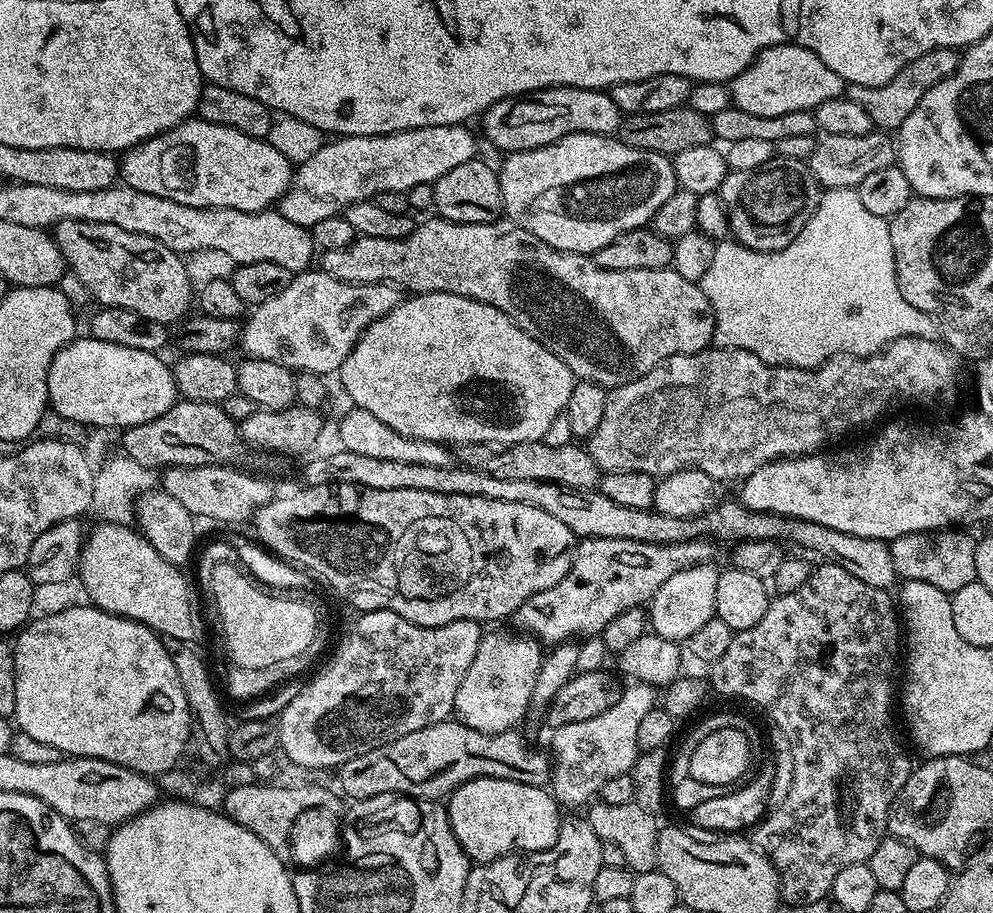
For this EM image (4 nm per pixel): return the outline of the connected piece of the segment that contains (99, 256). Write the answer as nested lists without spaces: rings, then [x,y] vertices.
[[[64,220],[61,224],[55,225],[54,239],[58,250],[62,250],[67,271],[82,282],[83,286],[86,286],[86,290],[89,292],[91,299],[95,301],[96,304],[98,302],[97,305],[105,308],[121,308],[122,310],[133,311],[134,314],[140,315],[144,320],[153,320],[154,322],[167,326],[175,325],[189,315],[190,309],[188,309],[188,307],[190,307],[191,304],[193,307],[194,304],[194,284],[192,288],[192,280],[188,277],[188,268],[184,265],[185,257],[181,255],[181,253],[162,246],[162,242],[158,242],[146,234],[134,234],[130,230],[122,230],[122,226],[114,226],[110,222],[86,222],[85,220]]]

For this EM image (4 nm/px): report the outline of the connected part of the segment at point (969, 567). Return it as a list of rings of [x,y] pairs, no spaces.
[[[937,530],[934,532],[911,532],[894,538],[888,544],[894,570],[901,581],[930,582],[938,590],[949,594],[962,590],[962,586],[977,583],[974,554],[977,541],[971,540],[964,530]]]

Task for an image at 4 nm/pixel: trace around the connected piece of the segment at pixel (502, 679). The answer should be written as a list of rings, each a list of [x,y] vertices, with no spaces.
[[[488,631],[481,635],[478,654],[470,670],[466,670],[458,686],[458,694],[454,694],[452,707],[455,719],[470,726],[470,730],[480,730],[482,734],[510,732],[530,712],[534,682],[538,682],[538,672],[545,653],[540,641],[531,635],[515,635]]]

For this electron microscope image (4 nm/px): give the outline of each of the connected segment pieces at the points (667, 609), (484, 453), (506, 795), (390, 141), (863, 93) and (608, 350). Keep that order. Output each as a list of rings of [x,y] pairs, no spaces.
[[[715,563],[690,566],[686,570],[678,570],[662,582],[662,586],[650,601],[648,622],[651,631],[667,640],[687,641],[715,617],[718,594],[718,578],[720,572]]]
[[[543,440],[522,442],[521,444],[505,444],[503,446],[462,444],[455,449],[454,456],[463,467],[473,468],[475,472],[485,472],[494,478],[530,478],[534,482],[554,482],[578,490],[595,489],[602,477],[601,470],[594,462],[594,458],[589,454],[587,447],[580,445],[579,448],[578,444],[573,442],[566,446],[546,446]]]
[[[479,776],[455,788],[447,797],[446,807],[448,821],[454,830],[454,838],[458,838],[462,850],[472,862],[487,862],[499,860],[502,856],[541,852],[554,846],[556,839],[560,837],[562,808],[556,797],[544,786],[523,784],[517,780]]]
[[[464,124],[450,126],[422,126],[414,130],[391,132],[385,136],[342,136],[325,142],[321,149],[308,161],[299,165],[292,173],[292,183],[278,201],[278,211],[294,226],[312,229],[314,222],[322,222],[322,218],[339,216],[344,209],[354,202],[371,200],[386,190],[411,193],[412,188],[420,188],[423,184],[435,185],[442,174],[450,174],[454,166],[462,166],[462,162],[477,159],[476,140],[472,137],[471,127]]]
[[[954,48],[930,50],[926,54],[922,54],[922,58],[914,58],[914,62],[910,62],[905,68],[898,70],[898,74],[894,74],[894,78],[890,78],[890,82],[886,82],[882,86],[848,84],[846,95],[849,100],[858,102],[858,106],[862,106],[862,110],[866,110],[866,114],[870,114],[873,125],[877,129],[899,130],[902,122],[906,122],[906,118],[910,118],[910,113],[918,106],[918,102],[922,102],[922,94],[926,94],[926,90],[930,90],[930,86],[938,86],[938,82],[942,82],[942,78],[950,78],[950,74],[954,74],[954,70],[960,65],[960,58],[961,53]]]
[[[501,218],[494,222],[482,222],[481,224],[459,224],[453,220],[431,219],[424,221],[421,219],[417,223],[416,229],[407,238],[395,240],[394,238],[357,236],[356,241],[349,248],[320,252],[318,256],[319,271],[330,274],[330,278],[338,278],[338,282],[350,282],[351,284],[389,283],[404,290],[409,288],[407,291],[412,294],[449,292],[494,306],[498,310],[502,310],[502,314],[510,317],[526,334],[530,334],[530,338],[534,338],[542,346],[546,346],[546,350],[553,352],[559,360],[566,362],[566,366],[572,371],[572,375],[577,381],[594,382],[605,390],[611,390],[631,380],[642,378],[647,372],[654,370],[654,366],[664,363],[672,356],[701,352],[712,344],[716,319],[704,289],[700,287],[697,281],[682,278],[682,274],[678,274],[670,266],[658,270],[606,270],[602,266],[598,266],[591,255],[578,252],[559,252],[557,248],[552,248],[546,242],[542,242],[542,238],[534,238],[534,234],[530,234],[530,230],[518,226],[513,220],[507,218]]]

